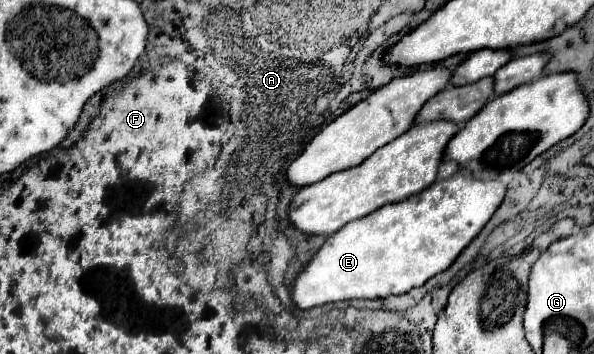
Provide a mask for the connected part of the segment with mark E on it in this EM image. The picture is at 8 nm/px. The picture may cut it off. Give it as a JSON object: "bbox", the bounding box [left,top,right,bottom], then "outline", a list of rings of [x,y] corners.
{"bbox":[293,171,507,309],"outline":[[[457,171],[449,179],[435,181],[431,187],[405,201],[383,205],[367,217],[347,223],[341,231],[327,237],[325,245],[317,251],[305,271],[297,277],[293,285],[293,301],[299,309],[311,309],[335,301],[381,299],[387,295],[401,295],[409,289],[421,287],[431,277],[445,271],[459,257],[459,253],[479,235],[479,231],[487,225],[487,221],[503,203],[505,191],[507,187],[501,181],[475,179]]]}

